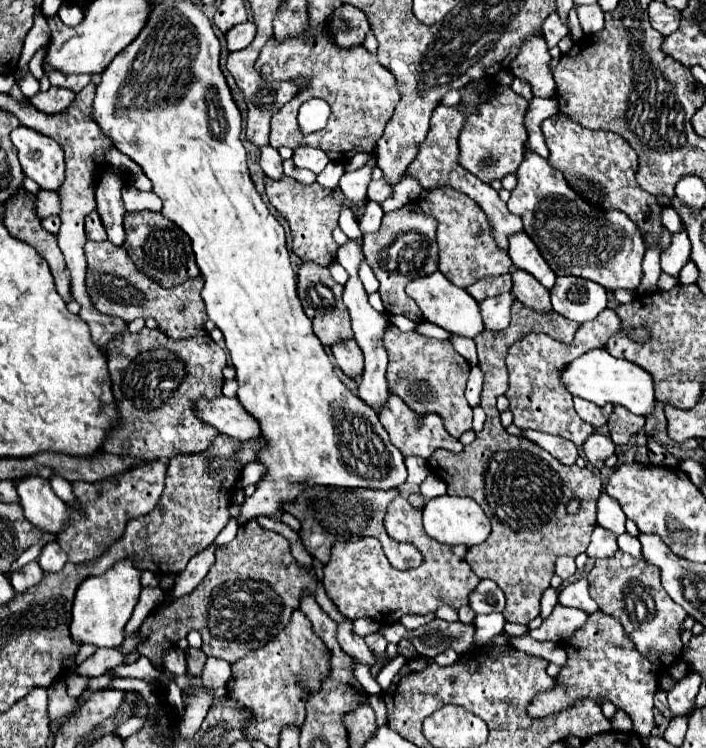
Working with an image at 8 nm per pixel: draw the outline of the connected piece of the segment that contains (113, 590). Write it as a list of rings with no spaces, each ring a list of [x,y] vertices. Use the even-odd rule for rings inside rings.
[[[134,558],[118,560],[110,570],[100,576],[88,576],[76,590],[72,606],[70,634],[78,644],[94,644],[116,648],[124,642],[124,626],[134,612],[134,606],[140,596],[140,576]]]

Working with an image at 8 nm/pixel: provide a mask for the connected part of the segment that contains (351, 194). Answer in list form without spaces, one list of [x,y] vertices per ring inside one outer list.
[[[376,150],[370,154],[370,160],[358,168],[356,172],[346,172],[340,178],[340,190],[348,196],[348,200],[358,208],[358,206],[366,206],[368,204],[368,182],[372,180],[372,172],[376,168]]]

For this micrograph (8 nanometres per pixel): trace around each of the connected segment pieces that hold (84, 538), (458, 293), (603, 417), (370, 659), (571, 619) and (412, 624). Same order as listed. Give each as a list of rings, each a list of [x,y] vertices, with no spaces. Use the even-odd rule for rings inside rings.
[[[152,460],[106,482],[72,482],[78,506],[68,506],[68,526],[64,526],[58,534],[58,544],[66,552],[68,560],[82,564],[100,558],[110,548],[110,544],[118,542],[124,536],[128,520],[152,512],[164,490],[164,474],[166,462]],[[104,534],[108,534],[108,538]]]
[[[432,272],[426,276],[420,276],[416,280],[412,280],[406,286],[408,296],[418,304],[418,308],[424,314],[426,322],[438,324],[444,330],[452,332],[452,334],[460,334],[460,336],[468,336],[468,338],[476,338],[482,330],[484,324],[480,320],[480,310],[478,310],[478,302],[460,286],[454,286],[442,272]]]
[[[574,396],[574,408],[576,408],[578,416],[580,416],[584,422],[592,424],[594,428],[604,426],[606,420],[608,420],[608,416],[612,414],[612,404],[596,406],[596,404],[588,402],[588,400],[582,400],[580,396]]]
[[[344,618],[344,622],[338,624],[338,644],[352,658],[356,658],[360,662],[366,662],[370,666],[374,664],[374,656],[372,656],[370,648],[366,646],[364,638],[360,638],[352,632],[352,620],[348,620],[348,618]]]
[[[556,604],[550,618],[542,622],[540,628],[530,630],[530,636],[534,640],[552,640],[552,642],[566,642],[576,630],[580,630],[588,620],[588,614],[580,608],[568,608],[562,604]]]
[[[402,616],[402,618],[400,618],[400,624],[404,624],[406,630],[416,630],[416,628],[420,628],[422,624],[430,622],[432,618],[434,618],[434,616]]]

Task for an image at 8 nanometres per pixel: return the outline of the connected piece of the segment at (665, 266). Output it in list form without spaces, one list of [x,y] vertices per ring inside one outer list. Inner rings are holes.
[[[682,222],[682,230],[672,234],[670,246],[662,252],[662,272],[678,278],[684,264],[690,260],[690,238],[686,232],[686,224]]]

